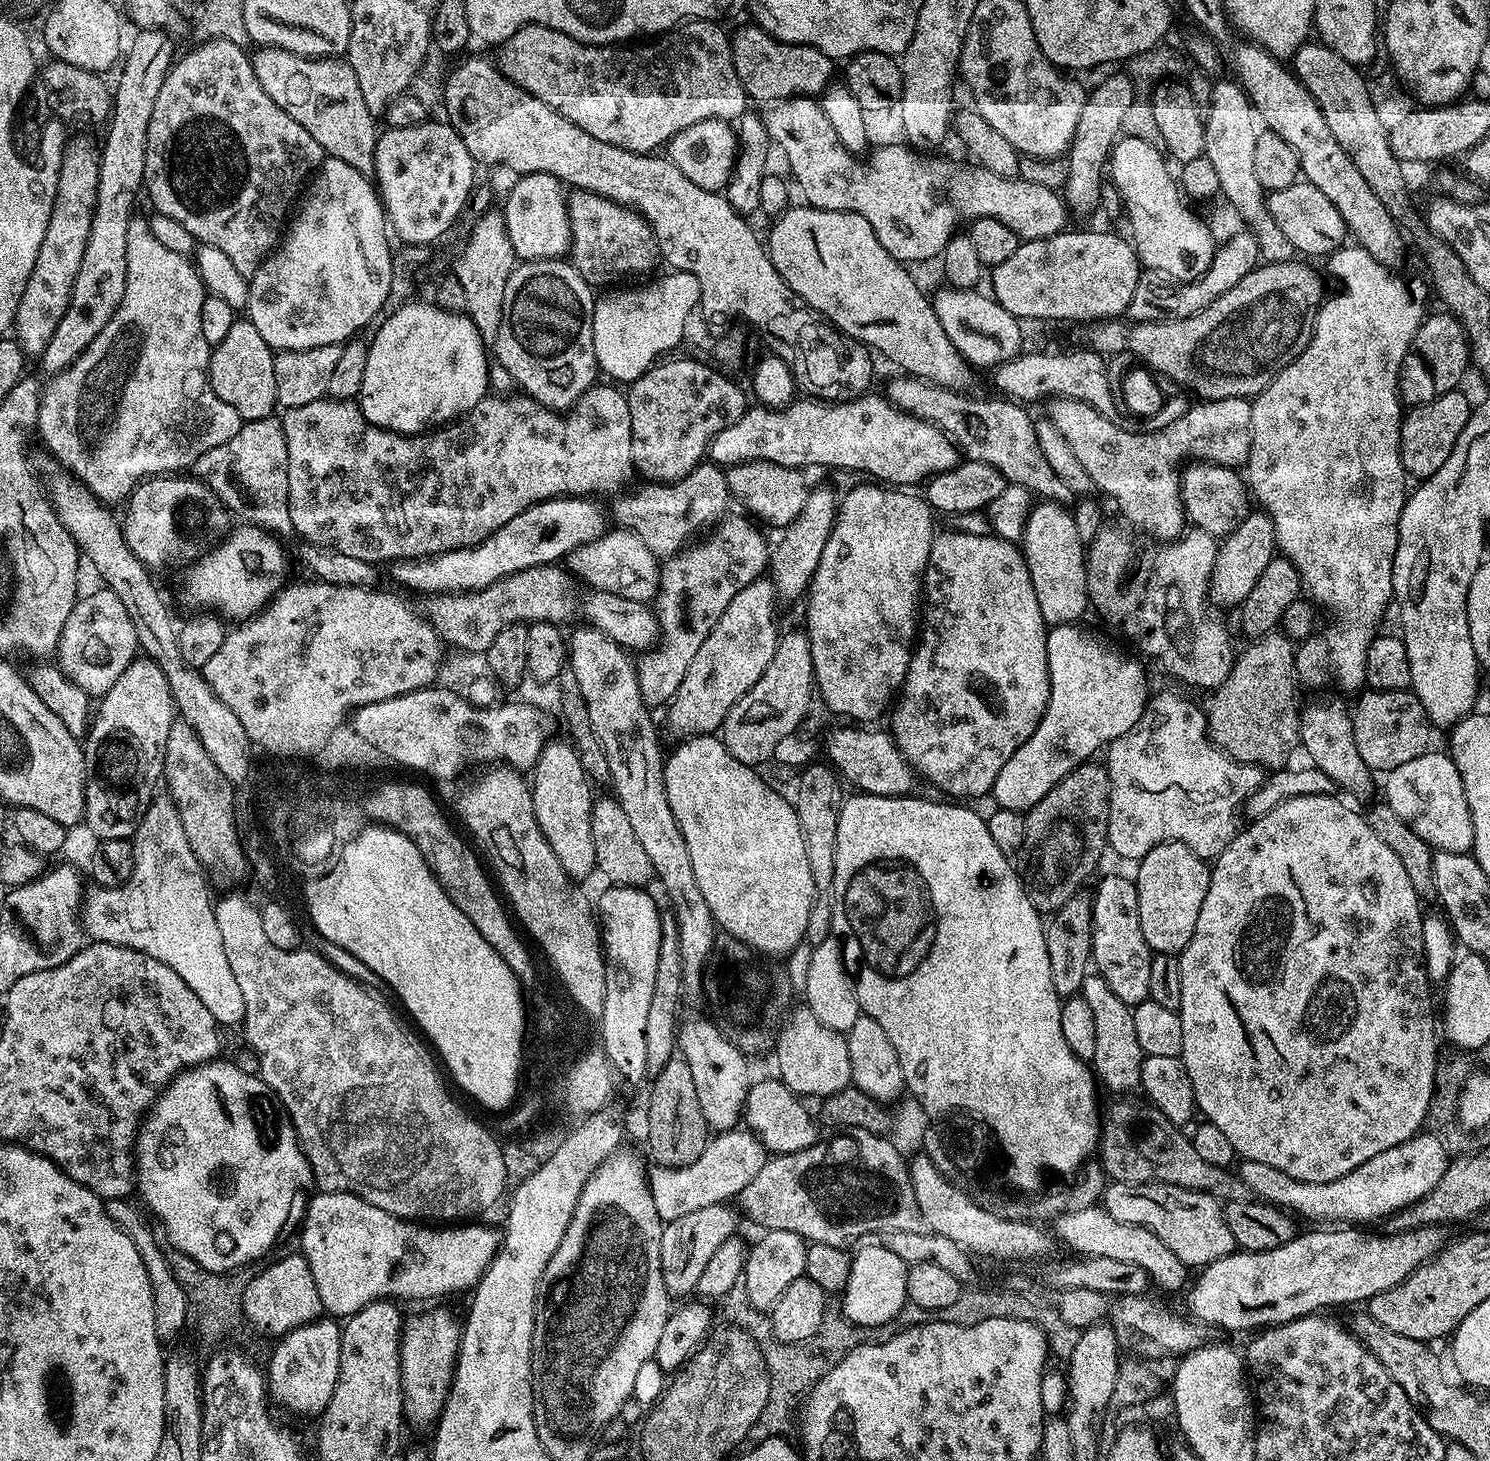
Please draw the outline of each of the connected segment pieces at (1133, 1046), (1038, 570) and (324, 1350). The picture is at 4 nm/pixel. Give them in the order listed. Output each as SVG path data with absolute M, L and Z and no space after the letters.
M1091 974L1085 978L1082 998L1094 1010L1094 1016L1100 1027L1100 1055L1094 1061L1094 1068L1103 1087L1105 1084L1116 1092L1132 1092L1135 1088L1139 1089L1143 1078L1145 1055L1135 1026L1133 1009L1124 1004L1122 998L1114 994L1114 990L1110 990L1108 983L1099 974Z
M1040 502L1037 508L1035 505L1031 509L1030 514L1026 556L1034 573L1044 617L1052 626L1079 625L1079 620L1088 612L1088 604L1090 608L1085 533L1077 526L1075 515L1063 504Z
M322 1318L303 1328L289 1332L279 1341L272 1352L272 1361L266 1367L266 1383L273 1405L281 1404L288 1412L296 1416L319 1417L328 1409L328 1403L334 1398L334 1392L340 1382L340 1333L341 1325L332 1318Z

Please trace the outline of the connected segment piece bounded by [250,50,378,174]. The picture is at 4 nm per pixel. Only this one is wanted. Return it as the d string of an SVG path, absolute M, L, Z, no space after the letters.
M256 50L250 59L258 82L262 82L262 90L266 90L275 105L298 122L329 157L344 161L365 174L373 169L377 123L366 106L362 86L358 86L358 78L351 68L331 68L328 62L316 62L313 68L304 68L305 61L301 57L283 50Z

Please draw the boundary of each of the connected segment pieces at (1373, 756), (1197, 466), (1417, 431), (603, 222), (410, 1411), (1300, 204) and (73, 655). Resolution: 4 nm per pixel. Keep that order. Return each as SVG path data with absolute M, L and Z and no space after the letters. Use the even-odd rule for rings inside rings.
M1371 691L1361 700L1360 709L1354 712L1358 752L1362 754L1362 760L1368 769L1376 774L1387 774L1433 751L1434 725L1415 692Z
M1203 462L1193 463L1187 469L1182 480L1185 511L1188 513L1191 523L1192 520L1196 523L1194 525L1199 531L1208 532L1217 538L1228 538L1248 519L1250 515L1250 507L1248 508L1250 488L1245 477L1243 480L1240 475L1241 473L1237 469L1223 468L1220 464Z
M1457 390L1446 396L1438 397L1433 404L1424 404L1403 417L1400 425L1400 453L1404 463L1404 471L1409 477L1423 482L1438 474L1448 465L1452 451L1460 437L1464 435L1468 420L1474 408L1468 405L1468 400L1463 396L1463 391Z
M584 194L579 198L581 200L577 204L575 201L570 208L574 256L576 252L575 267L579 275L597 289L607 284L632 286L647 281L647 276L655 270L656 263L661 263L662 257L656 235L643 216L621 207L613 200L603 200L600 196Z
M424 1312L409 1319L400 1343L400 1369L404 1386L404 1419L416 1428L431 1429L443 1417L444 1406L456 1378L462 1324L452 1312Z
M1298 182L1282 192L1284 196L1277 196L1275 192L1267 193L1268 208L1276 208L1273 220L1297 253L1305 252L1308 256L1327 258L1349 243L1347 240L1350 240L1350 233L1342 214L1338 214L1334 202L1330 202L1330 198L1326 198L1318 186Z
M108 598L105 604L98 605L81 624L76 623L71 623L66 630L62 651L59 653L59 671L67 676L69 684L82 689L89 698L104 696L112 691L115 693L124 679L124 673L138 656L134 622L130 622L126 606L122 606L118 599Z

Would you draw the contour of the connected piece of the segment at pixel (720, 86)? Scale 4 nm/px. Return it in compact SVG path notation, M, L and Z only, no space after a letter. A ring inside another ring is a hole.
M712 22L701 23L697 28L700 28L697 32L674 41L669 48L620 46L613 50L608 46L583 44L556 30L533 26L519 33L520 44L513 43L501 51L505 52L498 59L498 67L510 82L546 102L550 110L558 110L562 118L570 118L586 134L594 134L594 138L622 150L652 154L695 124L707 120L736 122L749 111L750 97L734 66L729 33Z

